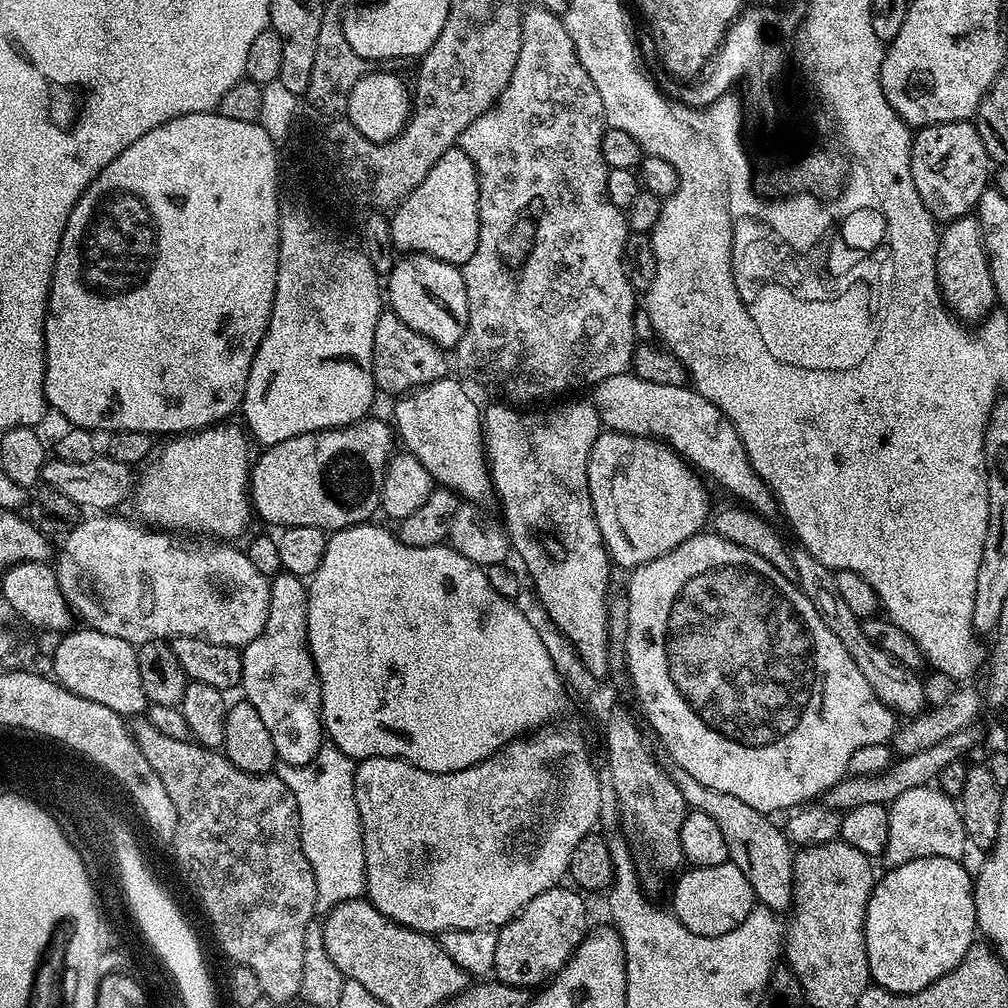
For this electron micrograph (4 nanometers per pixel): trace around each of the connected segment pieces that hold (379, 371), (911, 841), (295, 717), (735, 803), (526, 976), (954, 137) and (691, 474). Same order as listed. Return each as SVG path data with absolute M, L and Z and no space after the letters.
M391 310L380 313L378 326L374 326L374 350L372 351L372 376L381 393L396 392L407 394L435 380L445 379L449 375L450 356L445 349L438 347L430 338L410 330L398 314Z
M922 785L908 789L887 805L890 834L882 853L885 865L895 866L914 862L914 858L950 858L963 861L970 841L964 829L964 818L957 801L939 787Z
M283 570L271 577L268 589L270 610L266 626L262 626L262 634L258 634L254 642L242 649L242 696L262 717L274 742L277 761L289 768L304 768L326 743L324 723L320 721L320 679L308 649L308 590L301 577Z
M678 767L671 769L674 786L682 790L682 798L686 798L689 809L693 812L710 814L714 822L722 829L722 838L726 838L728 859L742 874L746 874L746 882L750 882L752 892L757 901L766 905L771 912L784 914L793 907L794 885L792 883L792 862L794 848L787 835L775 824L771 815L754 810L754 806L746 806L734 794L722 794L718 790L710 790L710 786L702 786L694 774L686 774L686 770Z
M557 886L546 890L542 894L538 894L538 898L530 901L517 916L510 922L502 925L496 932L492 972L494 973L495 979L499 980L501 984L509 984L510 986L518 986L519 988L529 990L543 985L562 970L562 966L572 957L572 951L588 935L590 931L588 908L584 905L583 898L579 896L581 893L575 887L564 887Z
M967 120L927 124L912 137L910 174L914 174L914 190L937 222L956 220L973 211L982 198L982 190L989 187L990 161L986 146L978 134L975 123Z
M601 431L590 450L588 489L611 563L617 569L631 570L670 554L674 546L697 536L710 520L708 488L703 482L701 473L666 443Z

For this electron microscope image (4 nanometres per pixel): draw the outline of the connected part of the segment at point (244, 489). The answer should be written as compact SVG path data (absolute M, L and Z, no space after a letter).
M221 422L211 428L201 428L199 432L180 434L169 439L172 441L161 450L160 457L158 457L158 452L155 459L143 469L145 470L144 477L141 480L139 477L135 485L134 501L136 500L136 508L140 511L141 521L173 534L215 538L220 542L235 541L235 536L243 534L248 519L253 519L254 516L254 509L250 503L249 441L243 431L240 433L238 429L231 428L230 425L231 423Z

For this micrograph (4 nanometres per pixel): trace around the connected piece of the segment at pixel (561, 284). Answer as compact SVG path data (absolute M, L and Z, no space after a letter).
M539 6L529 7L524 14L522 22L522 42L518 50L518 62L514 66L514 74L510 74L510 82L502 90L502 94L496 99L496 103L491 108L487 108L478 119L475 120L467 130L461 134L458 147L464 151L472 160L476 167L476 177L478 178L478 244L474 246L474 254L470 254L470 258L462 265L464 281L466 282L466 302L468 303L468 325L464 331L464 336L454 349L454 360L460 363L460 368L468 376L473 376L480 384L485 384L488 388L497 388L501 392L503 399L508 402L520 402L516 400L544 400L547 396L556 396L559 392L568 392L571 388L584 388L601 384L606 378L611 376L625 375L631 369L632 355L638 343L634 332L634 314L638 307L638 294L630 286L630 282L626 278L626 270L624 269L624 247L626 246L626 238L628 237L628 221L625 213L618 206L614 206L614 202L610 202L610 194L606 194L606 178L608 177L608 163L602 158L602 134L606 127L604 118L604 107L602 106L602 94L598 94L598 86L594 86L594 82L590 78L590 74L586 70L586 66L582 66L582 62L576 53L574 42L570 38L570 34L566 30L563 19L557 13L546 10Z

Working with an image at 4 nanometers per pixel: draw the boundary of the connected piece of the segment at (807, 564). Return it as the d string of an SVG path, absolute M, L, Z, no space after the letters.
M793 547L792 557L794 567L798 569L795 583L806 594L806 598L810 598L822 622L825 622L834 636L842 642L842 646L845 646L847 653L857 663L859 670L866 677L866 682L870 683L880 701L904 718L913 718L925 711L924 680L916 677L919 675L913 669L894 659L885 648L867 638L861 617L856 616L847 598L840 593L840 584L836 581L837 573L822 566L822 562L818 562L818 558L814 558L814 554L810 554L805 548Z

